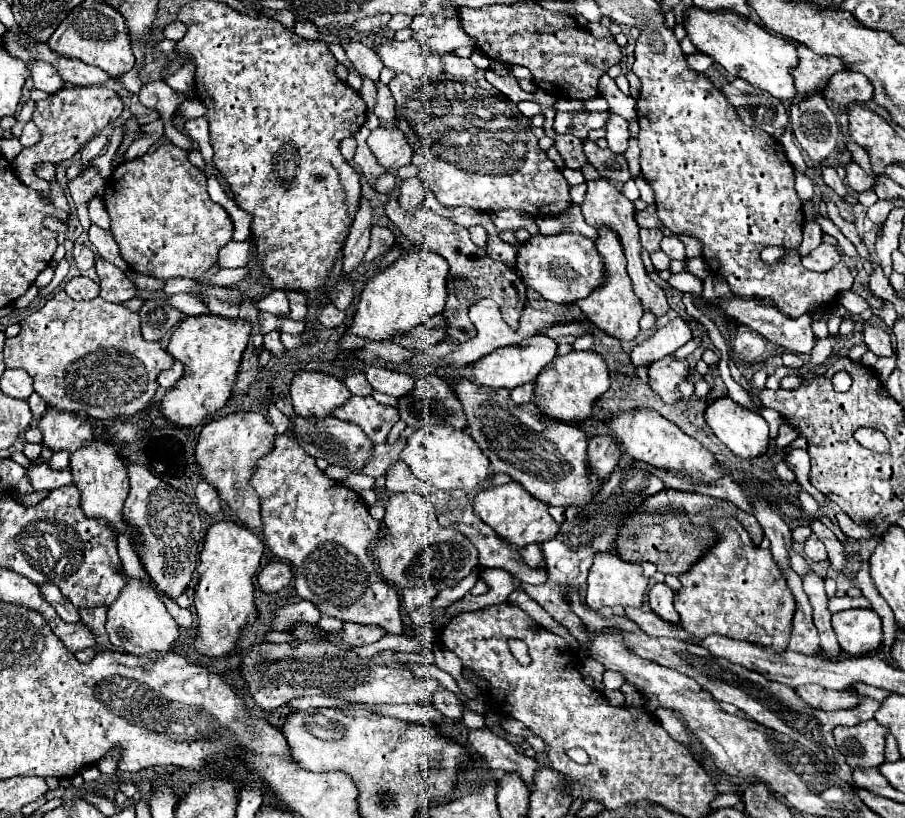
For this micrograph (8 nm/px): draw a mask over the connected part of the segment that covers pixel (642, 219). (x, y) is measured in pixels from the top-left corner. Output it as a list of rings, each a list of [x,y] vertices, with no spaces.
[[[647,206],[645,210],[635,210],[635,220],[639,222],[641,228],[657,228],[661,226],[661,220],[655,214],[655,206]]]

